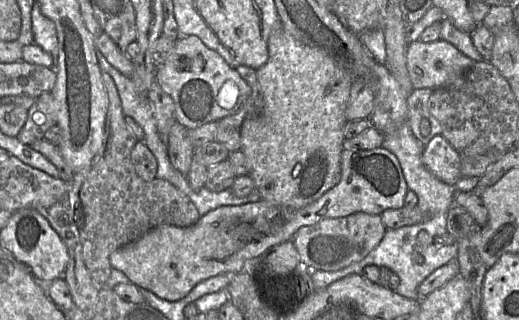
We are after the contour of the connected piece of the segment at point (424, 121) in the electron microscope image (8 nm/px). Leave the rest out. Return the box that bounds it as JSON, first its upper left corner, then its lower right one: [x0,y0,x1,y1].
[407,88,442,145]

